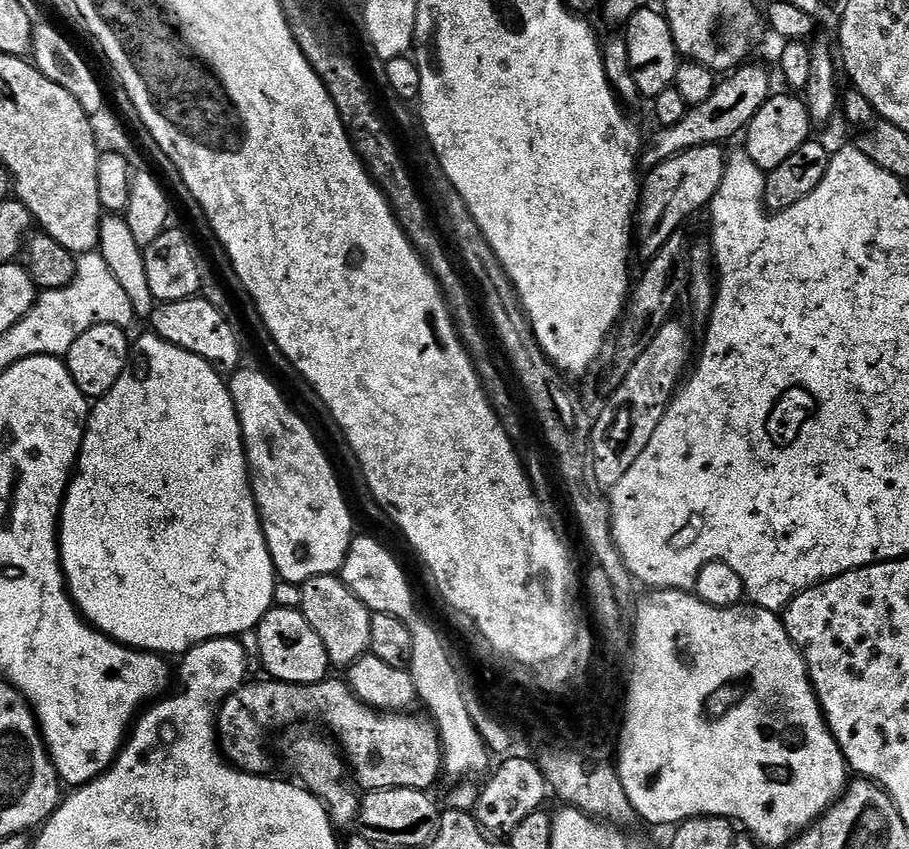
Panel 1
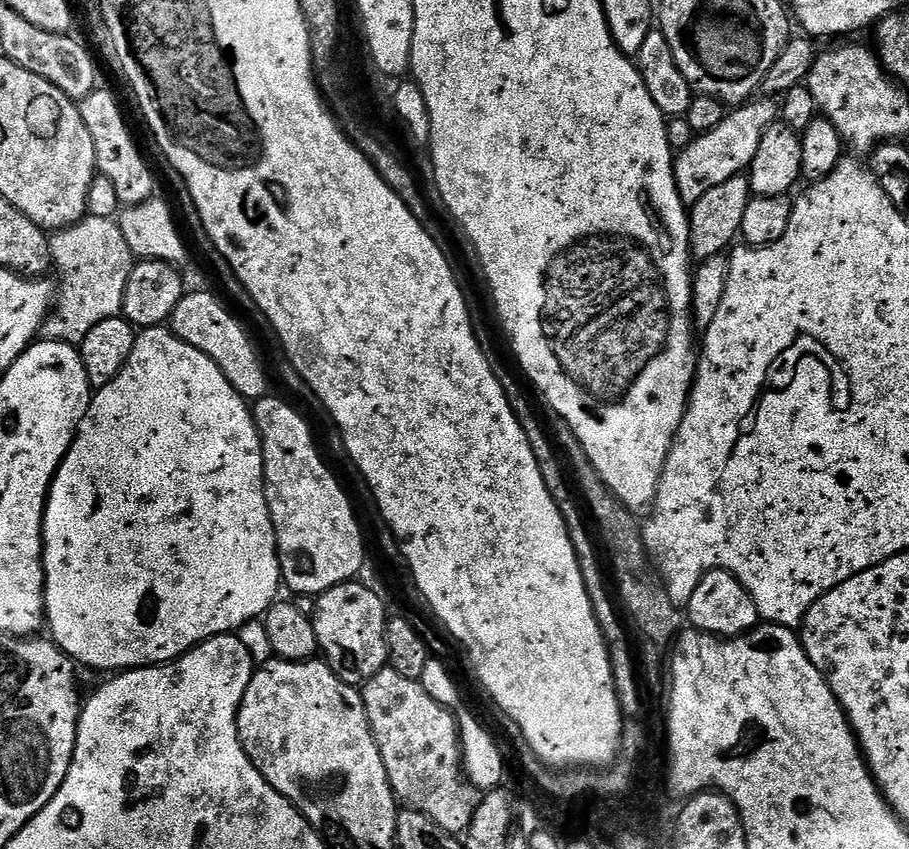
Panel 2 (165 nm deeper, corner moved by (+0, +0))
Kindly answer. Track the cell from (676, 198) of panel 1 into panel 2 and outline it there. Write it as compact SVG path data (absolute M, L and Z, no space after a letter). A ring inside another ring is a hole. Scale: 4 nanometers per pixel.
M753 98L743 106L736 106L731 109L714 130L693 135L688 146L678 152L674 160L676 169L676 188L680 192L682 202L691 206L698 202L714 186L727 182L747 173L754 162L754 154L758 154L758 142L762 142L762 134L770 124L777 123L778 104L775 99L764 98L760 100Z

